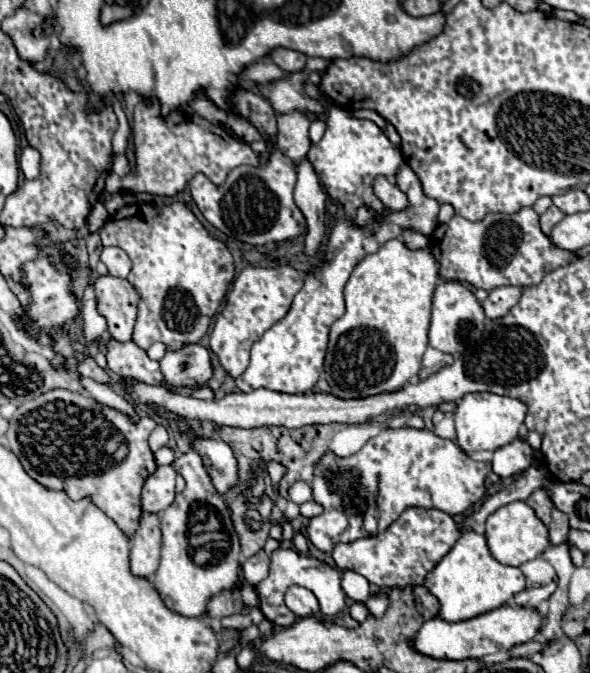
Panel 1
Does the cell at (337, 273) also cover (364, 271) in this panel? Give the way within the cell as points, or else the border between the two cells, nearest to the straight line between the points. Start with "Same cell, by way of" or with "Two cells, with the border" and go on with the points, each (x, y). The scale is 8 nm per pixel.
Two cells, with the border (331, 328), (345, 314), (346, 306), (343, 290), (355, 266), (367, 254), (375, 253), (378, 249), (381, 249), (387, 240), (400, 238)

